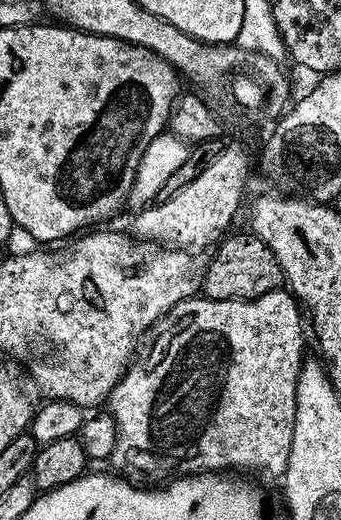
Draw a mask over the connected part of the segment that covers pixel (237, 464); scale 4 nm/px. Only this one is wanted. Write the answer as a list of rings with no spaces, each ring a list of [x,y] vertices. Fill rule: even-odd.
[[[279,289],[277,291],[269,291],[267,295],[262,295],[258,299],[208,299],[205,297],[191,297],[180,301],[169,311],[167,315],[159,319],[156,327],[157,330],[162,330],[158,335],[158,340],[154,343],[154,355],[150,355],[143,361],[142,367],[131,366],[129,370],[123,374],[122,379],[110,392],[110,398],[108,400],[108,411],[113,416],[115,423],[117,424],[117,435],[115,437],[114,451],[111,453],[109,462],[115,463],[118,467],[130,466],[132,470],[139,471],[142,475],[151,475],[154,481],[166,481],[174,476],[183,476],[191,473],[226,473],[229,467],[235,467],[235,472],[246,473],[242,471],[259,471],[262,475],[278,475],[278,477],[285,476],[286,466],[288,465],[288,457],[290,456],[290,450],[292,449],[292,433],[296,429],[296,385],[298,384],[298,378],[300,377],[300,369],[304,362],[304,354],[302,355],[302,315],[300,310],[300,304],[289,290]]]

